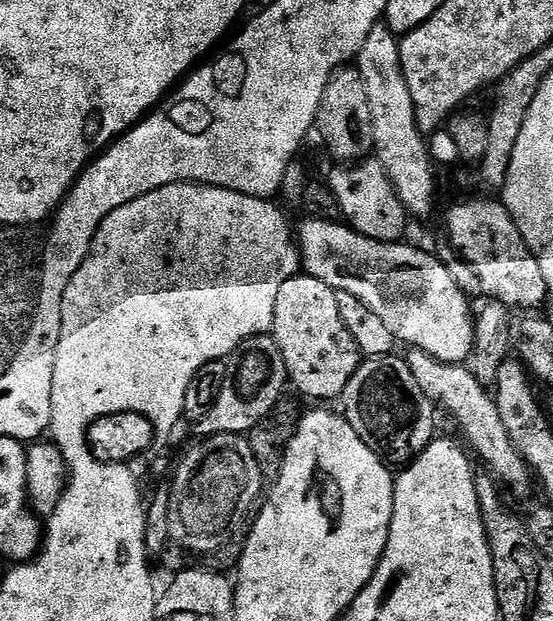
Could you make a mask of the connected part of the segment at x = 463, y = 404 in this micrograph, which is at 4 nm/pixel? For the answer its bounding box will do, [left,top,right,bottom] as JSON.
[405,348,533,494]

